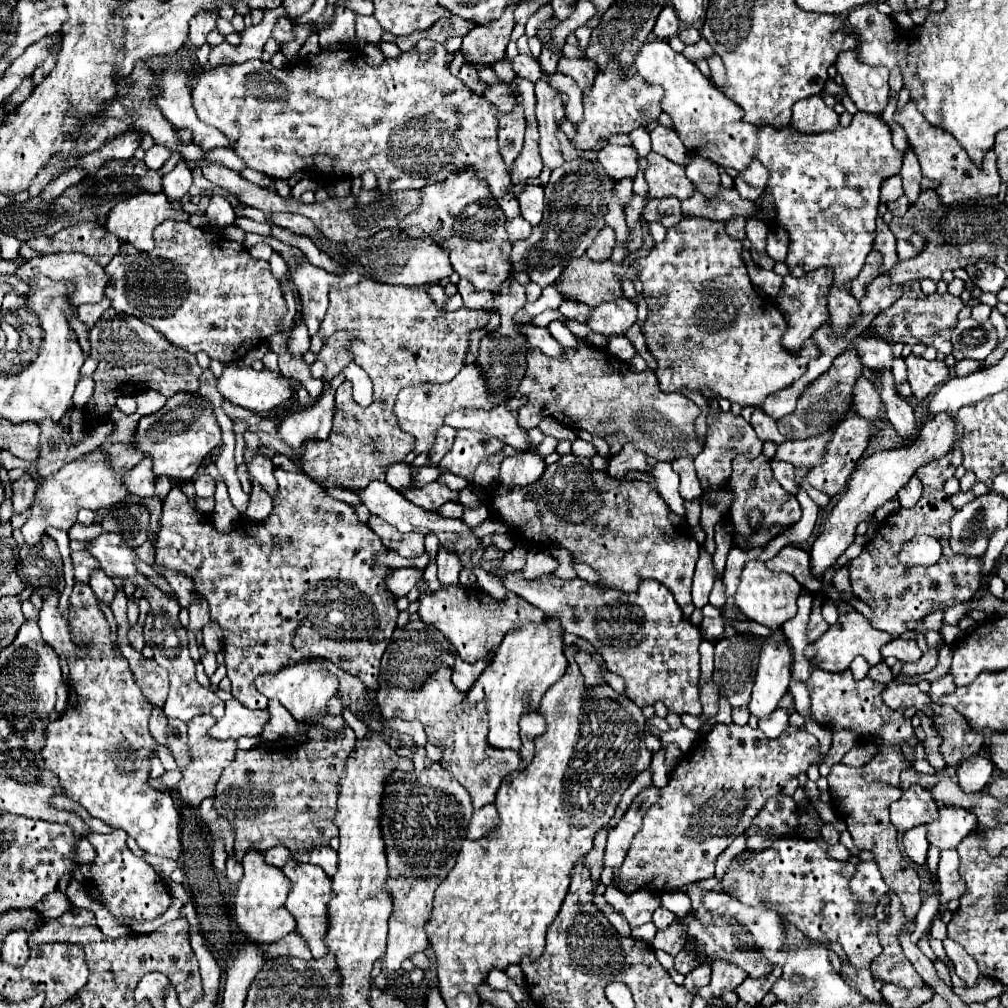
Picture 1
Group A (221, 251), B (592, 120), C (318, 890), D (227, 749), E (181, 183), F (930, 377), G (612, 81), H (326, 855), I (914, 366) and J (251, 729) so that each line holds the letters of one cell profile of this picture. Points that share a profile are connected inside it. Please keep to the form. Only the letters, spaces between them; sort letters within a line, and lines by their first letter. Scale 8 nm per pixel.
A
B G
C
D
E
F I
H
J

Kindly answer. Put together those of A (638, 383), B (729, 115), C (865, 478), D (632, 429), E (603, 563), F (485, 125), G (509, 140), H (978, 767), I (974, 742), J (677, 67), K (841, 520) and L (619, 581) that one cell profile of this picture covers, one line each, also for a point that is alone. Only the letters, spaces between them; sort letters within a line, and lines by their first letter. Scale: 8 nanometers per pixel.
A D
B J
C K
E L
F
G
H
I

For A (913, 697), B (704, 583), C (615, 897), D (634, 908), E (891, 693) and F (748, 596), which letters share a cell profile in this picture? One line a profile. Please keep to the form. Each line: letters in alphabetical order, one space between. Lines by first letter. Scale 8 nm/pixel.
A E
B
C D
F

